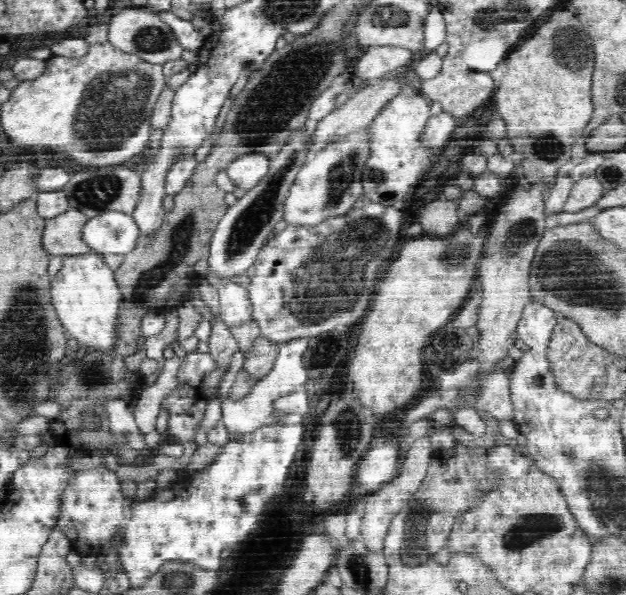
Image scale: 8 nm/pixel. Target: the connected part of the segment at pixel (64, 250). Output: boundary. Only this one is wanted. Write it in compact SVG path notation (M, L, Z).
M70 208L54 219L46 221L42 235L45 253L52 258L59 255L81 255L92 249L84 242L82 229L87 217L76 208Z

